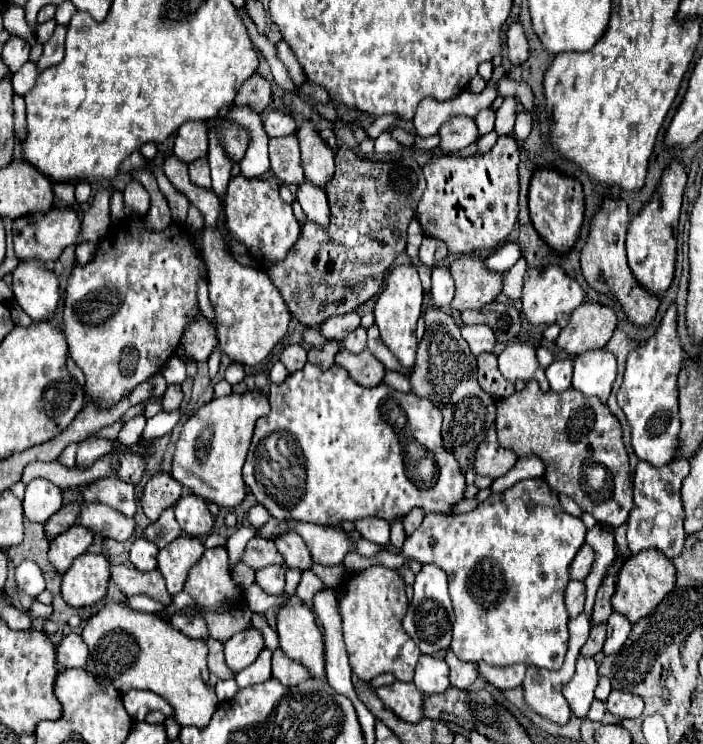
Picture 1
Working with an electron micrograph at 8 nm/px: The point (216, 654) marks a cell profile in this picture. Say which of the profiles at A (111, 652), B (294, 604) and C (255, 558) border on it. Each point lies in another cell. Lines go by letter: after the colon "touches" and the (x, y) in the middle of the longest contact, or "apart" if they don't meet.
A: touches (207, 656)
B: apart
C: apart

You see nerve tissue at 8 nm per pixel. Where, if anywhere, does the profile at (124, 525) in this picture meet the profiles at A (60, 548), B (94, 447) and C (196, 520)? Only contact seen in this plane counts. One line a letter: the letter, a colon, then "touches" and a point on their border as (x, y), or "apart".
A: touches (88, 527)
B: apart
C: apart

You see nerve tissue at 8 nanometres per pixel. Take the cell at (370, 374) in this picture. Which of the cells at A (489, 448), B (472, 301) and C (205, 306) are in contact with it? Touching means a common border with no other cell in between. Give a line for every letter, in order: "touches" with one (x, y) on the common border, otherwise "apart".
A: apart
B: apart
C: apart

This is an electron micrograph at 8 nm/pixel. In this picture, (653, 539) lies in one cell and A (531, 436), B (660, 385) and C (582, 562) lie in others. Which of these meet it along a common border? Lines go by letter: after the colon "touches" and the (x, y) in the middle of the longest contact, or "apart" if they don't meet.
A: touches (633, 499)
B: touches (656, 465)
C: apart

